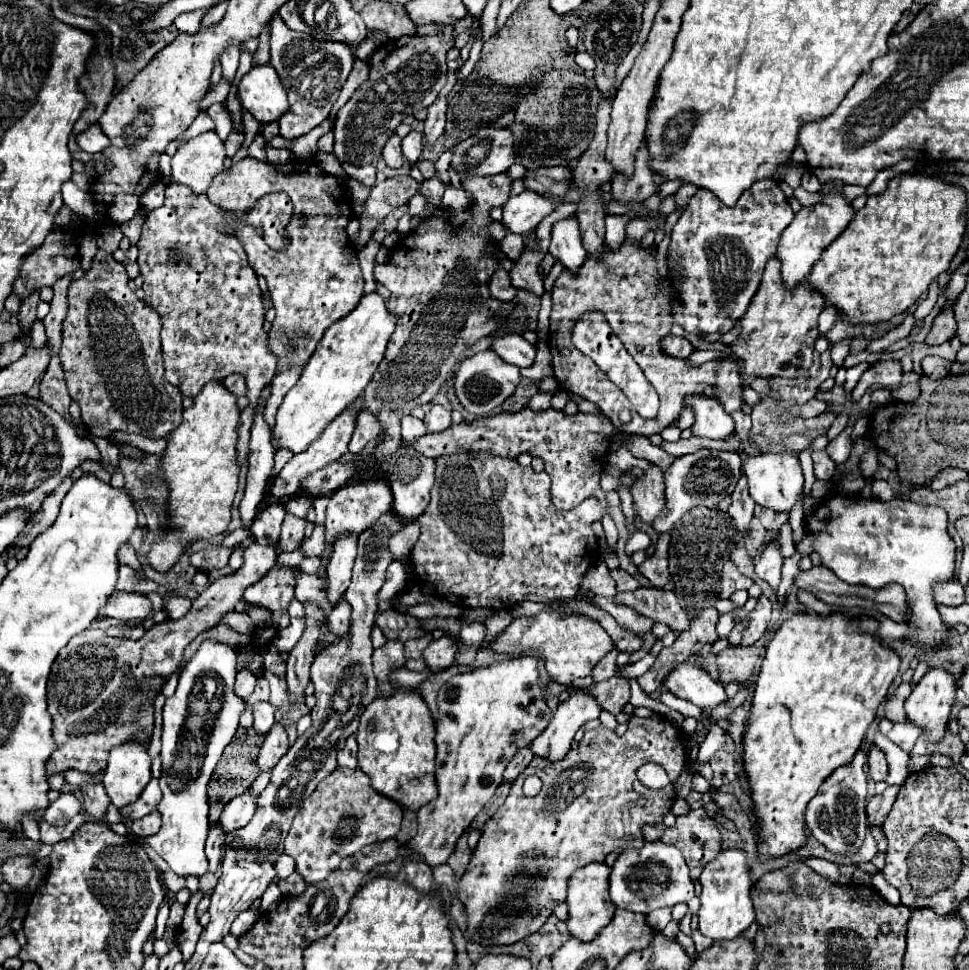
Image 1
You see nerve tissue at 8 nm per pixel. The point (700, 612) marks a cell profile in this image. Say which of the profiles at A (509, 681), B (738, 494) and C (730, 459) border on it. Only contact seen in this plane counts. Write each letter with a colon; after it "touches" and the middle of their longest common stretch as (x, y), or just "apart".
A: apart
B: touches (735, 524)
C: touches (689, 511)

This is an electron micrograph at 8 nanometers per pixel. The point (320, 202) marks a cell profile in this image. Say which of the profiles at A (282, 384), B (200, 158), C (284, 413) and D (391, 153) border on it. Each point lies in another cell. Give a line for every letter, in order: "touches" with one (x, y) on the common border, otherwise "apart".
A: touches (285, 370)
B: touches (212, 178)
C: touches (327, 327)
D: apart

